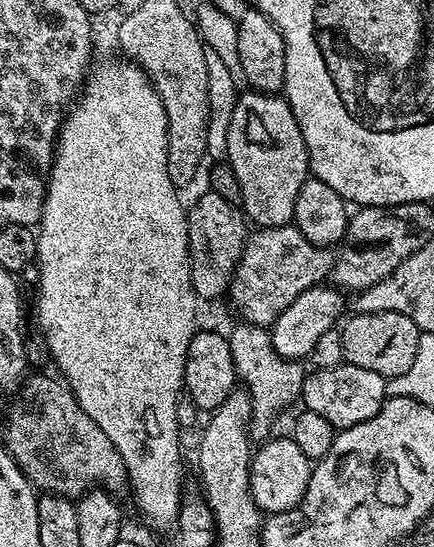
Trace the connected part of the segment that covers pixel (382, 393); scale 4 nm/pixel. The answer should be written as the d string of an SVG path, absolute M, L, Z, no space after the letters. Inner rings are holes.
M341 364L331 369L314 369L305 374L300 388L301 404L307 409L316 411L316 415L324 415L335 430L341 431L356 423L364 423L372 419L380 411L386 400L387 378L376 375L376 371L364 371L364 367Z

